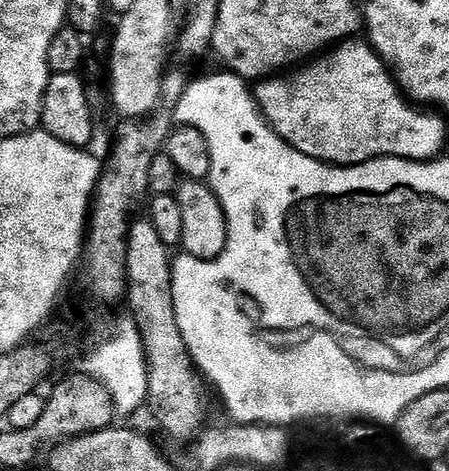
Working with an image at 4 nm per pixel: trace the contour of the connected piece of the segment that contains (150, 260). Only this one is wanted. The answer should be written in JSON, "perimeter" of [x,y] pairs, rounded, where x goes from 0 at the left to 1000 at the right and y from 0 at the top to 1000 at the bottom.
{"perimeter":[[[330,463],[290,473],[283,501],[278,633],[287,641],[292,682],[305,694],[323,749],[327,841],[323,862],[350,904],[385,938],[412,938],[448,913],[457,866],[448,858],[450,805],[412,737],[385,654],[385,548],[379,524],[354,510],[354,493]]]}

